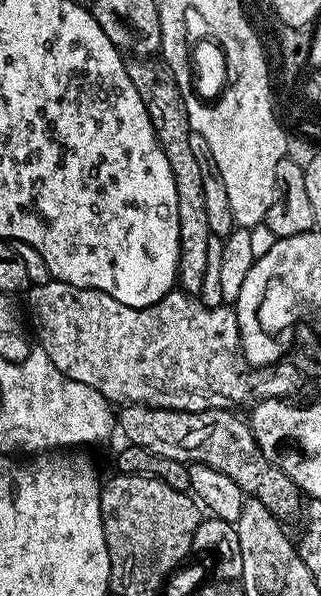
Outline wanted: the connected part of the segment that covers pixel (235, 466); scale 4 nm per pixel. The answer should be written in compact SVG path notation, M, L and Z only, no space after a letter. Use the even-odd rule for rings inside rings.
M129 403L120 408L119 431L125 434L124 442L130 447L147 449L147 453L159 453L159 457L171 457L171 461L183 464L211 465L211 469L227 473L227 477L231 477L231 481L235 481L235 485L239 485L246 496L263 501L263 505L267 505L267 509L271 509L273 515L282 521L288 521L297 510L297 514L302 510L303 492L293 484L291 477L287 477L287 473L271 465L267 457L263 457L248 422L244 418L240 419L237 414L236 410L223 407L212 407L202 411L176 411L164 405L148 407L145 403Z

